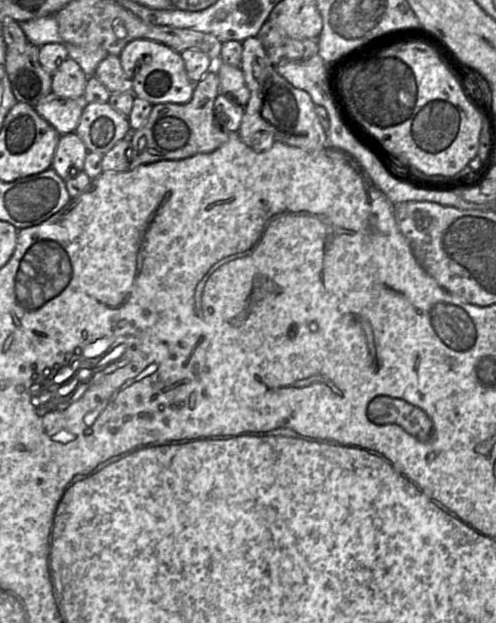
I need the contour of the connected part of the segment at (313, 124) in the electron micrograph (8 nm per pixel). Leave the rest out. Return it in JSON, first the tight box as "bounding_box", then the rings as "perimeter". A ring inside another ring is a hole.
{"bounding_box":[238,37,327,151],"perimeter":[[[258,37],[246,38],[242,43],[243,71],[250,99],[244,107],[244,115],[238,134],[245,144],[258,132],[269,132],[275,141],[301,148],[305,151],[320,150],[327,146],[327,133],[321,126],[315,112],[315,104],[304,90],[295,88],[282,77],[268,57]]]}

